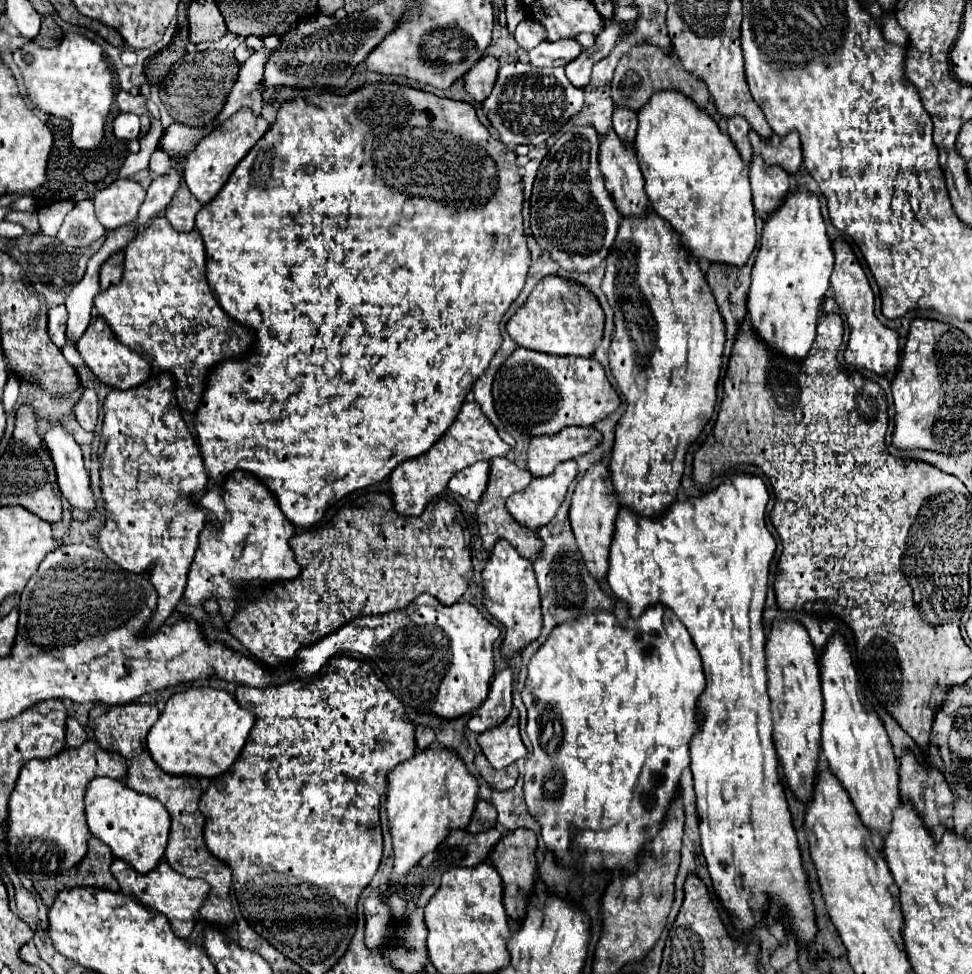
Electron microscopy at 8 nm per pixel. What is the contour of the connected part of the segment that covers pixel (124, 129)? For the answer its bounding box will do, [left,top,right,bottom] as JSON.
[113,113,139,139]

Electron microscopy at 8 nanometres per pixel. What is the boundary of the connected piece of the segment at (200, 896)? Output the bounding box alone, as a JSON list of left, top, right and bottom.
[111,859,209,939]

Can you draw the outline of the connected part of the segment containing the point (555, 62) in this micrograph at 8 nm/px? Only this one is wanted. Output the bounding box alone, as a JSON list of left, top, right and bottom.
[529,39,583,67]

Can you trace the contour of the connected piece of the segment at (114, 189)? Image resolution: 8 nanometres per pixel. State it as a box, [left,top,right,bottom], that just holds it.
[93,179,145,229]

